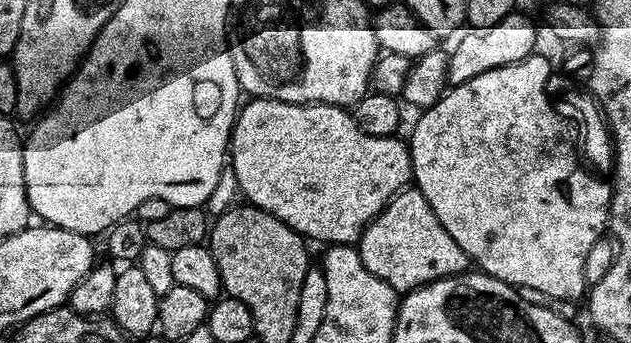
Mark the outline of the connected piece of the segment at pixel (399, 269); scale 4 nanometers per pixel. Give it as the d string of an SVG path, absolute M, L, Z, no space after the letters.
M415 187L397 192L384 209L372 219L358 241L358 251L366 270L374 278L382 278L398 294L413 292L423 284L447 276L459 276L470 268L468 255L450 238L438 222L430 202Z

